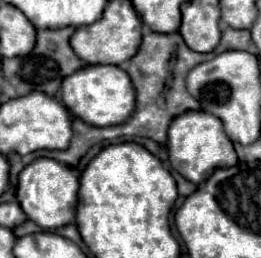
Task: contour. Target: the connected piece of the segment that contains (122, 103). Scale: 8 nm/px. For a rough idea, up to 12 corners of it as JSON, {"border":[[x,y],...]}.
{"border":[[116,65],[62,81],[64,105],[88,125],[124,123],[134,87]]}

